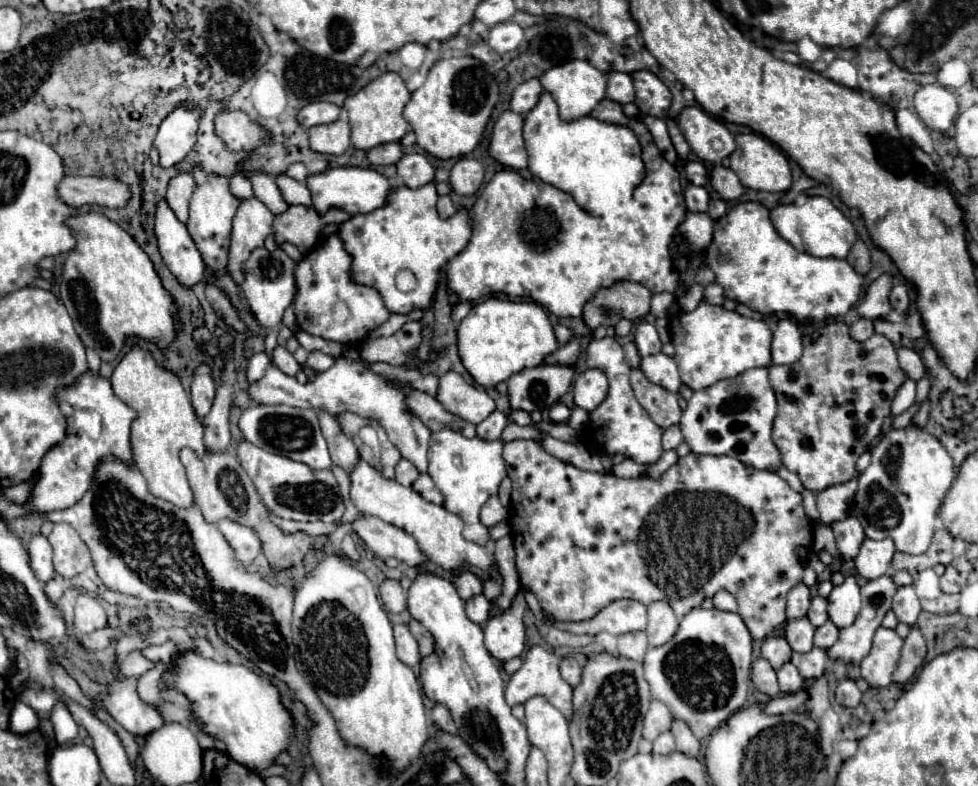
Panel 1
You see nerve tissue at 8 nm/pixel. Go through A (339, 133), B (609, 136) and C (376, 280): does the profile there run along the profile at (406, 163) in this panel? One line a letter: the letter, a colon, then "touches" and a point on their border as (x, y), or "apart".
A: apart
B: apart
C: touches (415, 187)

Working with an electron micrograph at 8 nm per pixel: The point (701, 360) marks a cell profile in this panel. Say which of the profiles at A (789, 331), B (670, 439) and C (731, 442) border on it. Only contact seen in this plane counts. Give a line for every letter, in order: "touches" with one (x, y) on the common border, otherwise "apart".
A: touches (770, 346)
B: apart
C: touches (730, 377)

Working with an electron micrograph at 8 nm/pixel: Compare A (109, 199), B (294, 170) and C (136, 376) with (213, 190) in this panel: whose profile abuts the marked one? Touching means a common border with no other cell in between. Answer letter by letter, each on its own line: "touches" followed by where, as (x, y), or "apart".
A: apart
B: apart
C: apart

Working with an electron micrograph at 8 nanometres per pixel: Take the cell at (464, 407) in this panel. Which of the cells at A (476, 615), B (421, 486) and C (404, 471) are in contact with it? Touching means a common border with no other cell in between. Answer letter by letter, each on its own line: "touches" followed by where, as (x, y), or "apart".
A: apart
B: apart
C: apart

